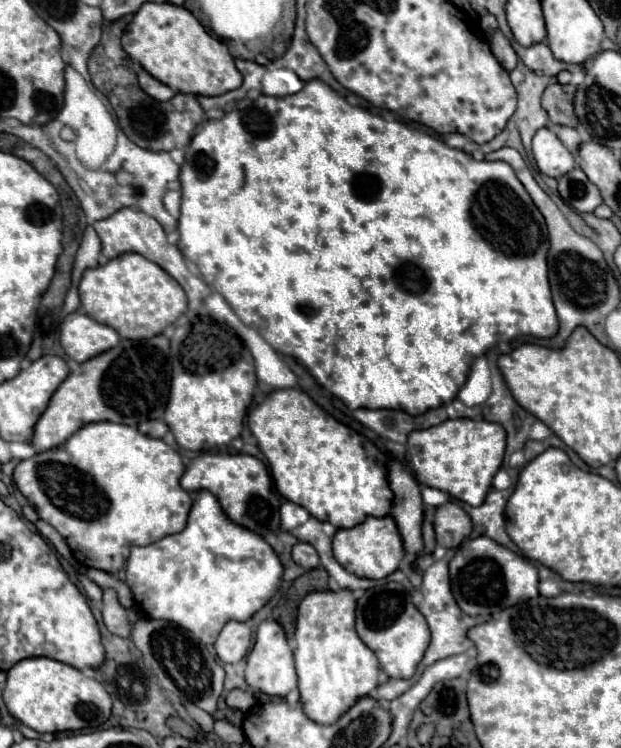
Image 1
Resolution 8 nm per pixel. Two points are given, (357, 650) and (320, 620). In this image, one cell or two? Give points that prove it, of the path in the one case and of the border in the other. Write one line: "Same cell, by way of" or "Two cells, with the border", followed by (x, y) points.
Same cell, by way of (347, 633), (342, 628)

